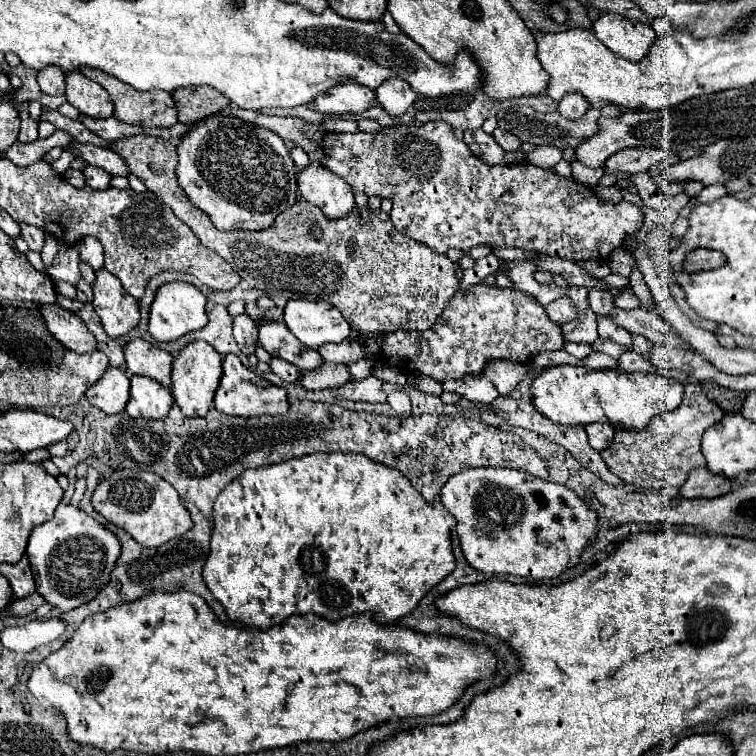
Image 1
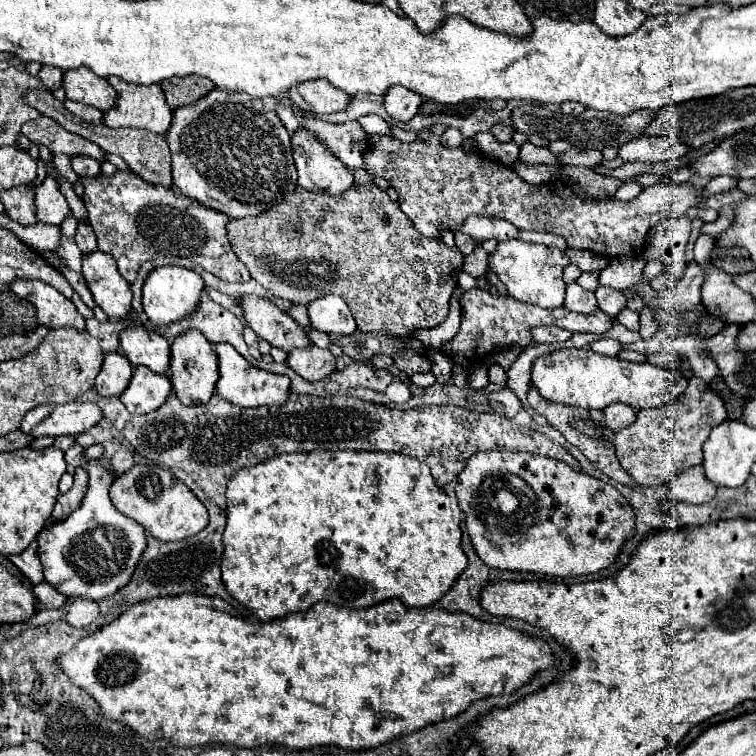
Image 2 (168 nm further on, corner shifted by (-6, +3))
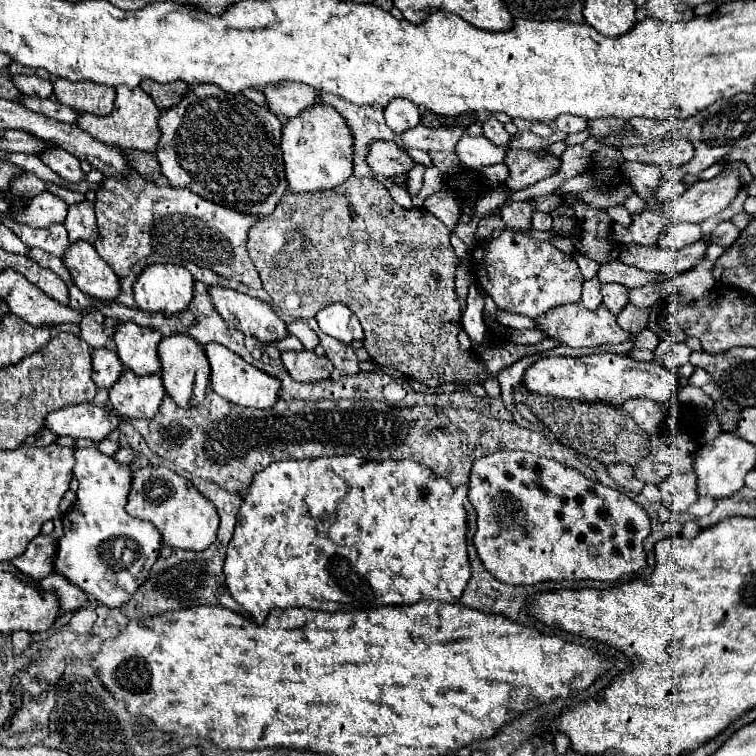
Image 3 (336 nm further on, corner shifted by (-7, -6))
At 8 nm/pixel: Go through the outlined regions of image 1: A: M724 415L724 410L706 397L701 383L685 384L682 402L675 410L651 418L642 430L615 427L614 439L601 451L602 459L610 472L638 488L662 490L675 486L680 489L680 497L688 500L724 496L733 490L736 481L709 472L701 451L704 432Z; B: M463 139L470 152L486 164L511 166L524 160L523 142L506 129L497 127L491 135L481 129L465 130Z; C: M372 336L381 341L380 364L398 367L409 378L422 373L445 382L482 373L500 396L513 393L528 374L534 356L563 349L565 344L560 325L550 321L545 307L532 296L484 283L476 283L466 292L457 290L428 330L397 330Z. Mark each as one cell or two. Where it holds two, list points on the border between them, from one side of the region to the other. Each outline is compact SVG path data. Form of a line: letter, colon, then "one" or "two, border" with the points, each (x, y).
A: two, border (705, 467), (693, 469), (678, 486)
B: two, border (491, 134), (493, 139), (507, 151), (520, 151)
C: two, border (529, 364), (504, 358), (493, 359), (481, 372)

